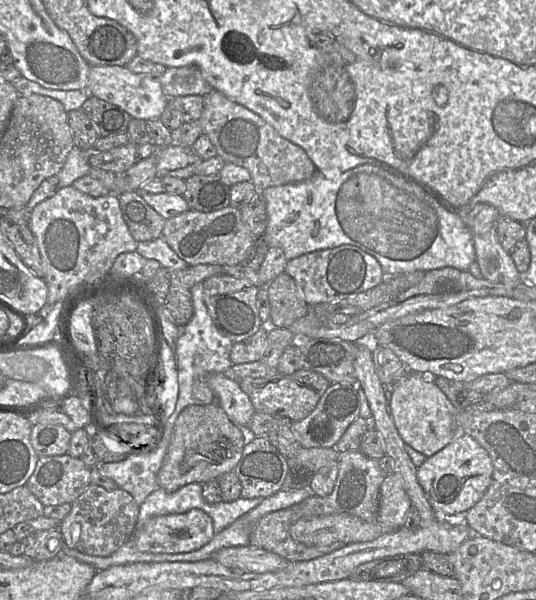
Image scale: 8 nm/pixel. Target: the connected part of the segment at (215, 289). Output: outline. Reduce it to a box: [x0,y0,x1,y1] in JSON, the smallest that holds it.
[203,274,261,343]

